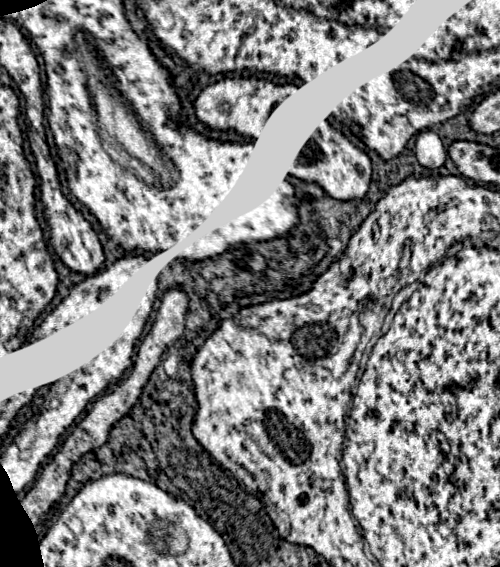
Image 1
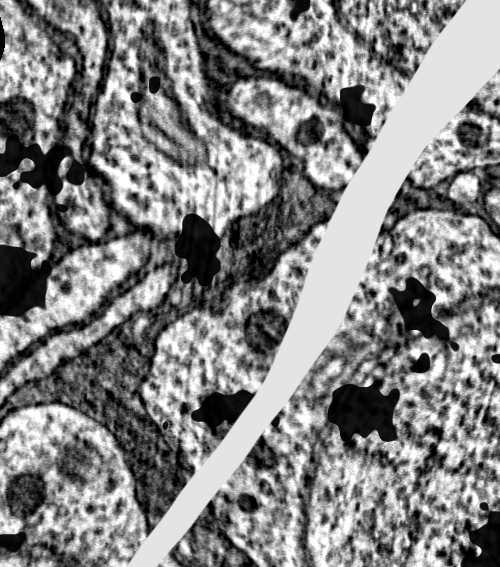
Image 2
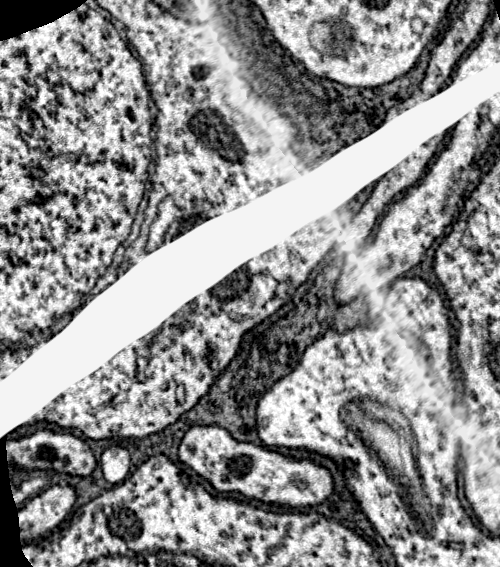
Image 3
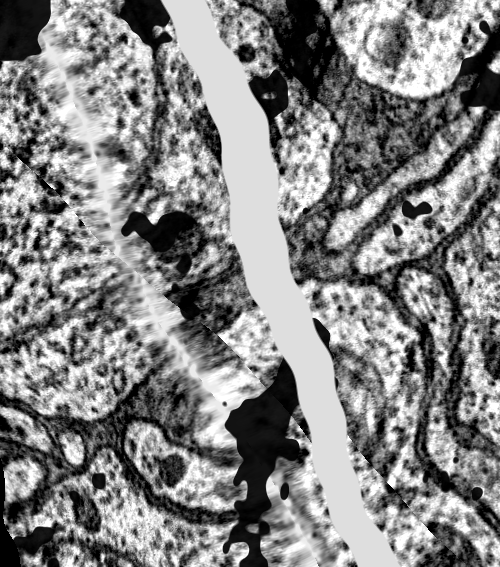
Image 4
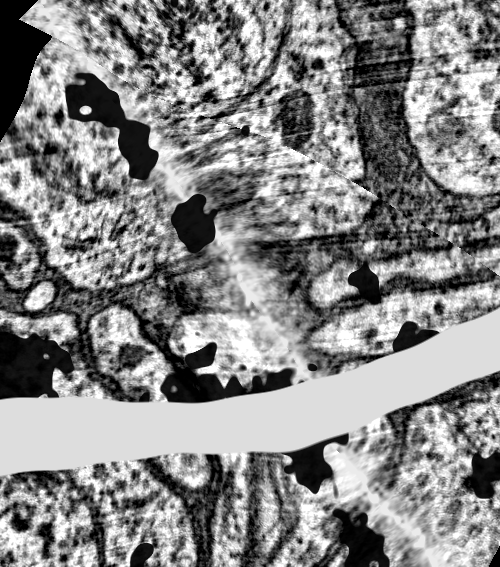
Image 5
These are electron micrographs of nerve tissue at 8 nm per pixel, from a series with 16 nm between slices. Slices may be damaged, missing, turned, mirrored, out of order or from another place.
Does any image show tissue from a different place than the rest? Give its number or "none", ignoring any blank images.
none

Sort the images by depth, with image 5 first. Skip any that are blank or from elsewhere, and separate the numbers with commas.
5, 1, 3, 4, 2

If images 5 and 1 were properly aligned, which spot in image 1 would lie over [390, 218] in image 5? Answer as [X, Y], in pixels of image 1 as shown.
[173, 405]

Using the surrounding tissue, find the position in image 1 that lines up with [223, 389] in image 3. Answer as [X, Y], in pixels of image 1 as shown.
[337, 243]

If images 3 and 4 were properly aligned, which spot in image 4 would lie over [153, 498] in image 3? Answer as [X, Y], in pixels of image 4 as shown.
[108, 495]

